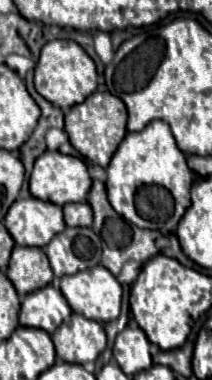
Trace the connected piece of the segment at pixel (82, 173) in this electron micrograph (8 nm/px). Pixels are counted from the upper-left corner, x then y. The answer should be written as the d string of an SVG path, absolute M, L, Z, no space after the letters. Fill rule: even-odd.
M46 150L36 158L30 174L30 192L40 200L64 206L68 202L84 202L90 190L86 164L76 156Z

